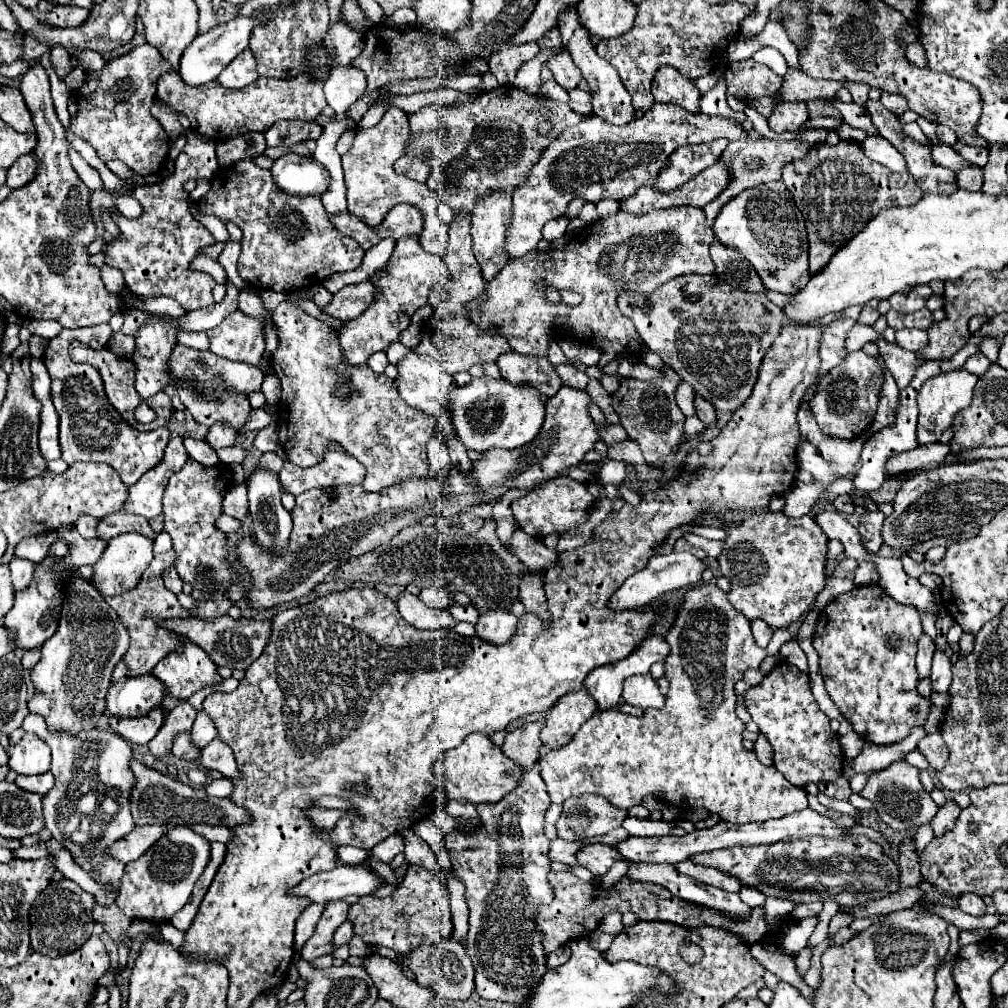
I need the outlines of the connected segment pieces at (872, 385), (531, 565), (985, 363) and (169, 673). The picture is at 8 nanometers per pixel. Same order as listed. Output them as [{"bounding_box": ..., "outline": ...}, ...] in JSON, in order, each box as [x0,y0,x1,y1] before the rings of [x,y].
[{"bounding_box":[810,351,884,439],"outline":[[[864,351],[848,353],[848,357],[820,381],[818,391],[810,401],[810,411],[820,431],[824,435],[840,437],[840,439],[860,437],[874,421],[882,383],[884,383],[884,373],[878,367],[876,357],[870,357]]]},{"bounding_box":[508,529,556,571],"outline":[[[516,529],[510,537],[508,551],[514,553],[530,571],[546,571],[556,563],[556,551],[548,549],[542,539],[530,537],[524,531]]]},{"bounding_box":[964,355,990,375],"outline":[[[972,355],[966,363],[964,363],[964,367],[970,371],[970,373],[974,373],[974,375],[984,375],[986,373],[986,369],[990,367],[990,361],[984,357],[984,355]]]},{"bounding_box":[152,639,222,701],"outline":[[[180,639],[178,649],[160,661],[152,675],[162,681],[166,695],[180,701],[186,701],[202,687],[222,681],[210,657],[188,639]]]}]

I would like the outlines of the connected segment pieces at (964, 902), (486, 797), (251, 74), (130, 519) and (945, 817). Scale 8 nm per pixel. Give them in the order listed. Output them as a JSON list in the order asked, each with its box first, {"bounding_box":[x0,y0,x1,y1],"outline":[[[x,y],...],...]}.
[{"bounding_box":[958,893,986,915],"outline":[[[966,893],[958,899],[958,907],[964,911],[964,913],[970,913],[970,915],[986,915],[986,905],[982,901],[982,897],[974,895],[974,893]]]},{"bounding_box":[442,733,522,803],"outline":[[[470,733],[464,743],[456,749],[450,749],[442,757],[444,765],[444,789],[448,799],[464,799],[472,803],[496,803],[502,795],[510,793],[522,775],[522,769],[512,763],[500,747],[496,747],[490,737],[482,733]]]},{"bounding_box":[218,47,258,89],"outline":[[[246,47],[220,75],[218,81],[224,87],[230,89],[242,89],[246,85],[250,85],[252,81],[256,81],[258,73],[256,73],[256,61],[254,61],[254,53]]]},{"bounding_box":[98,511,156,541],"outline":[[[124,511],[110,513],[104,519],[100,519],[100,523],[98,523],[98,535],[104,541],[108,541],[110,537],[116,537],[120,533],[126,533],[126,531],[136,531],[136,533],[142,533],[142,535],[146,535],[150,539],[156,537],[152,527],[150,527],[150,523],[144,517],[138,517],[138,515],[132,515],[132,513],[124,513]]]},{"bounding_box":[930,799,960,835],"outline":[[[948,799],[948,801],[938,809],[938,813],[934,815],[934,819],[930,821],[930,827],[932,827],[934,835],[944,835],[946,831],[950,831],[950,829],[954,827],[958,815],[960,815],[958,803],[952,801],[952,799]]]}]

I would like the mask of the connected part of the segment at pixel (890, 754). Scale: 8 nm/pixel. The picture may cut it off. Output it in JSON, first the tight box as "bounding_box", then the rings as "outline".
{"bounding_box":[844,727,924,779],"outline":[[[914,727],[910,737],[900,741],[900,743],[894,743],[894,745],[886,745],[886,747],[880,747],[880,745],[874,745],[874,743],[866,743],[862,753],[852,759],[850,763],[844,765],[844,777],[850,779],[852,775],[856,773],[874,773],[874,771],[882,771],[886,769],[890,763],[902,759],[906,753],[914,751],[918,741],[924,737],[924,727]]]}

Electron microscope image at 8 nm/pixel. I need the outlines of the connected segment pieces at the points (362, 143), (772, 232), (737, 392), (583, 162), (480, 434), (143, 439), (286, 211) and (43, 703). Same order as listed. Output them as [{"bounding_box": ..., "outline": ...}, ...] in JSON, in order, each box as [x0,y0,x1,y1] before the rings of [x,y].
[{"bounding_box":[342,107,448,255],"outline":[[[398,107],[386,111],[382,121],[370,129],[356,129],[354,143],[346,155],[342,155],[342,169],[346,179],[346,197],[348,197],[348,211],[362,219],[366,225],[376,227],[382,223],[384,215],[400,203],[416,205],[424,215],[424,231],[422,231],[422,247],[434,255],[444,255],[446,247],[446,231],[448,225],[438,219],[437,207],[440,199],[426,187],[426,183],[412,181],[408,177],[400,177],[394,173],[392,165],[398,157],[404,155],[406,139],[408,139],[408,117]]]},{"bounding_box":[712,181,810,295],"outline":[[[782,181],[762,183],[730,199],[714,219],[712,229],[726,247],[736,249],[752,263],[766,289],[794,295],[810,279],[804,217]]]},{"bounding_box":[618,275,782,413],"outline":[[[680,275],[678,279],[670,279],[670,283],[658,287],[654,295],[620,291],[618,307],[634,321],[638,335],[650,351],[658,353],[666,365],[670,365],[686,383],[694,387],[696,393],[708,399],[718,411],[726,413],[736,411],[750,397],[758,379],[760,361],[778,337],[782,323],[782,309],[770,303],[762,293],[734,289],[728,283],[722,283],[716,275]]]},{"bounding_box":[506,103,748,259],"outline":[[[654,103],[642,117],[626,127],[614,127],[598,115],[584,117],[582,123],[564,129],[554,139],[542,159],[534,165],[524,183],[514,189],[514,213],[510,235],[506,235],[506,255],[510,259],[530,253],[542,239],[542,227],[550,219],[564,215],[574,197],[584,197],[592,203],[600,199],[626,199],[642,185],[652,185],[668,157],[684,145],[698,145],[714,139],[744,139],[748,133],[734,119],[714,115],[690,115],[672,103]]]},{"bounding_box":[450,375,546,453],"outline":[[[488,375],[472,377],[464,387],[456,387],[450,395],[450,415],[460,441],[478,453],[492,447],[516,449],[530,443],[544,421],[546,399],[538,395],[530,385],[514,387],[506,379],[494,379]]]},{"bounding_box":[44,323,170,485],"outline":[[[108,323],[86,327],[86,329],[62,329],[62,333],[48,341],[44,353],[44,365],[52,377],[52,403],[60,415],[60,449],[62,459],[72,465],[76,461],[92,461],[92,463],[108,463],[122,475],[124,485],[134,485],[144,471],[156,467],[170,439],[170,431],[166,427],[154,431],[136,431],[132,429],[118,411],[110,405],[104,393],[104,383],[100,373],[84,363],[72,363],[68,357],[68,345],[78,339],[88,345],[106,345],[112,335]]]},{"bounding_box":[196,159,364,291],"outline":[[[250,159],[234,163],[234,167],[220,169],[212,179],[212,189],[204,199],[196,203],[204,215],[216,215],[222,221],[232,221],[242,229],[242,253],[238,257],[238,275],[254,289],[270,291],[298,291],[302,287],[316,285],[338,271],[352,271],[362,263],[364,249],[350,237],[342,235],[328,219],[320,197],[294,197],[274,185],[268,169],[256,167]]]},{"bounding_box":[28,571,128,735],"outline":[[[76,571],[66,583],[66,599],[62,607],[60,627],[58,631],[42,645],[42,659],[40,663],[30,671],[32,685],[38,691],[30,701],[28,709],[30,713],[38,713],[46,719],[46,725],[50,731],[66,731],[70,735],[82,735],[82,731],[92,731],[98,725],[98,719],[106,713],[106,691],[110,687],[110,675],[114,665],[124,657],[128,651],[128,631],[118,619],[116,611],[110,609],[110,605],[104,601],[100,591],[92,587],[90,581],[82,579],[82,575]]]}]

